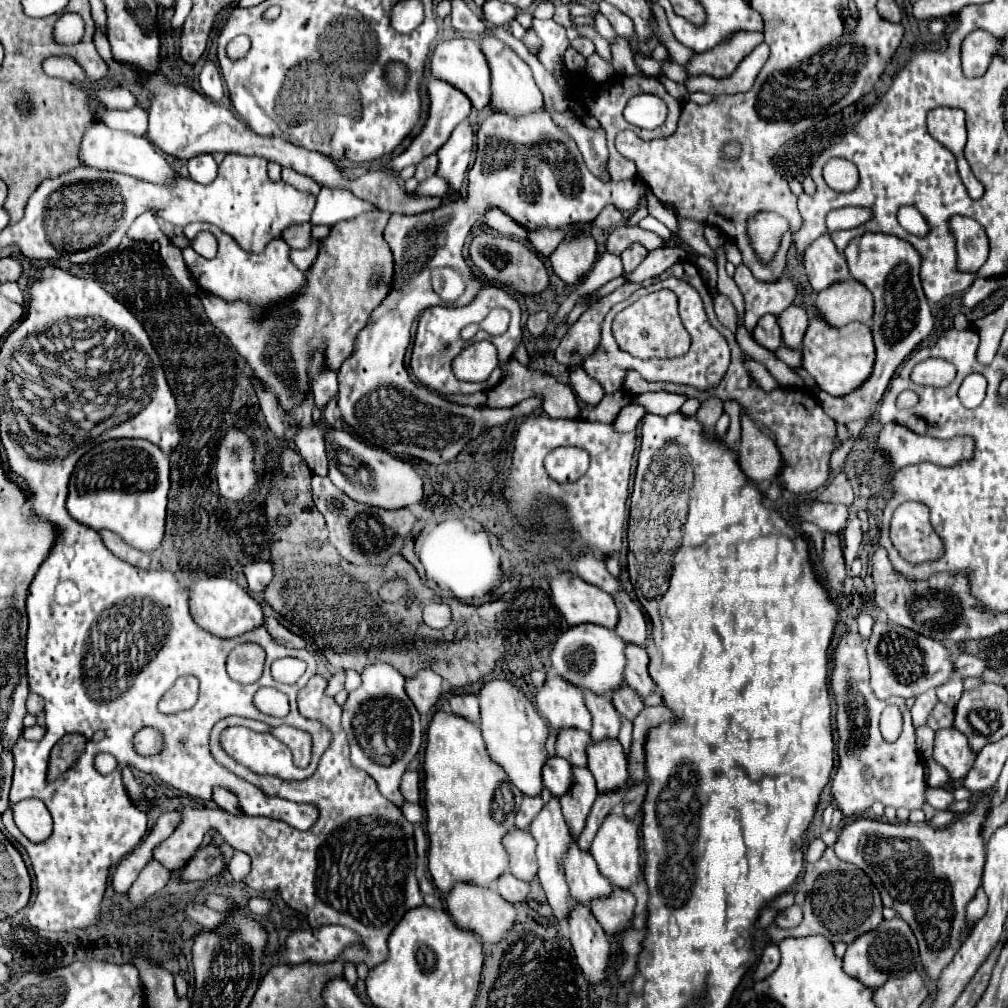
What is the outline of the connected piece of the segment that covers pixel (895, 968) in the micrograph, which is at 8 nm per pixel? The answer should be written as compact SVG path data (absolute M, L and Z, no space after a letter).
M893 917L891 921L881 921L875 931L863 933L855 939L843 957L843 971L851 977L857 977L867 987L881 987L891 977L903 977L905 973L919 969L919 949L917 939L911 927L901 919Z

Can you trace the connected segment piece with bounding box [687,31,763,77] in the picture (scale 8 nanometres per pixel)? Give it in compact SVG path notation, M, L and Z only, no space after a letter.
M739 31L727 43L719 43L717 47L695 55L687 69L691 75L709 73L715 77L727 77L727 73L735 71L739 61L761 41L763 41L763 33Z

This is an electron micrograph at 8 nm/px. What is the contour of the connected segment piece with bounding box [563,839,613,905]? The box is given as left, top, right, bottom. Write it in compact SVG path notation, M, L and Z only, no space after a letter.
M571 839L571 847L563 857L563 865L565 865L565 879L569 885L569 895L575 901L589 905L591 899L611 893L613 889L611 883L607 883L607 879L599 875L599 869L595 867L591 853L579 849L577 839Z

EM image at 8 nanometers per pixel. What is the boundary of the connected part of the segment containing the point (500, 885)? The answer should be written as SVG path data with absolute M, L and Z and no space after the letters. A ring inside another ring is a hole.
M503 873L503 875L495 881L493 887L495 887L497 893L499 893L503 899L507 899L509 903L523 901L523 899L527 897L527 893L529 893L529 883L523 883L521 879L515 879L511 873Z

